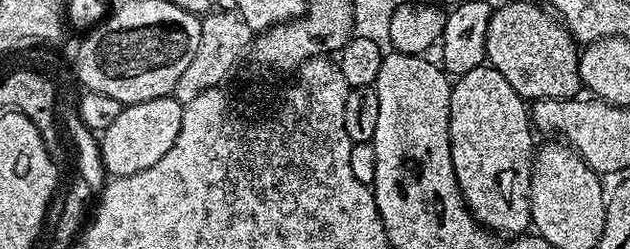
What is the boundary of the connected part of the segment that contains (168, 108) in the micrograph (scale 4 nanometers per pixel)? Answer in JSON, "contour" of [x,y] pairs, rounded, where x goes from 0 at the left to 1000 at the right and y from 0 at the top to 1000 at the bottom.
{"contour":[[[275,382],[240,394],[233,410],[197,422],[170,522],[159,534],[162,659],[175,711],[221,699],[233,667],[246,667],[284,554],[284,506],[290,506],[290,422]]]}

